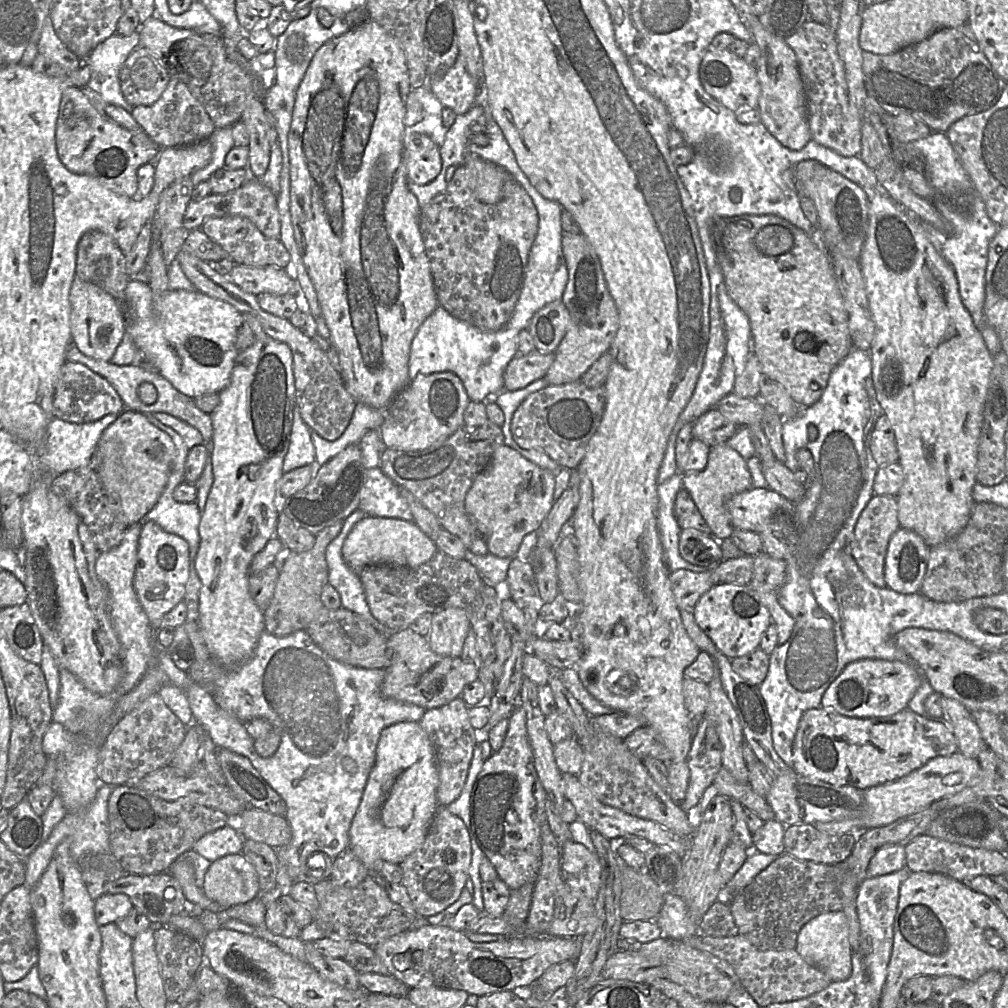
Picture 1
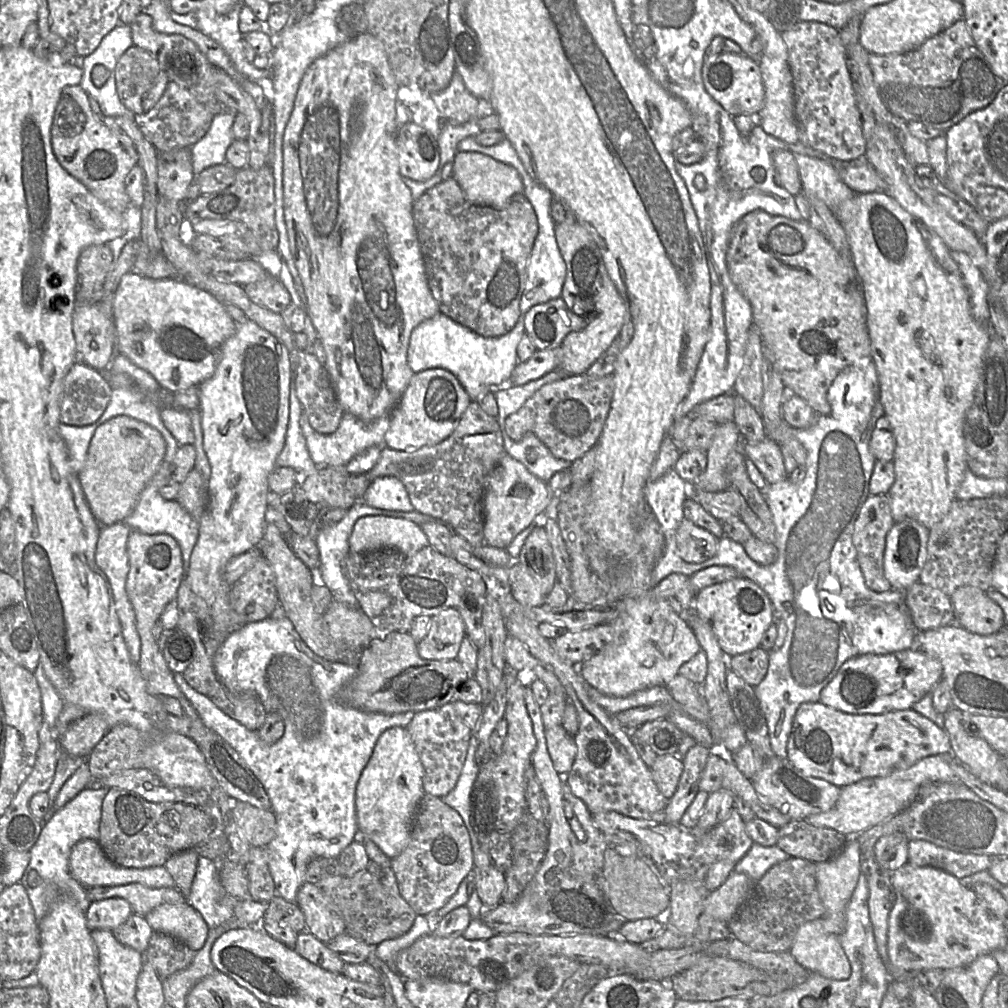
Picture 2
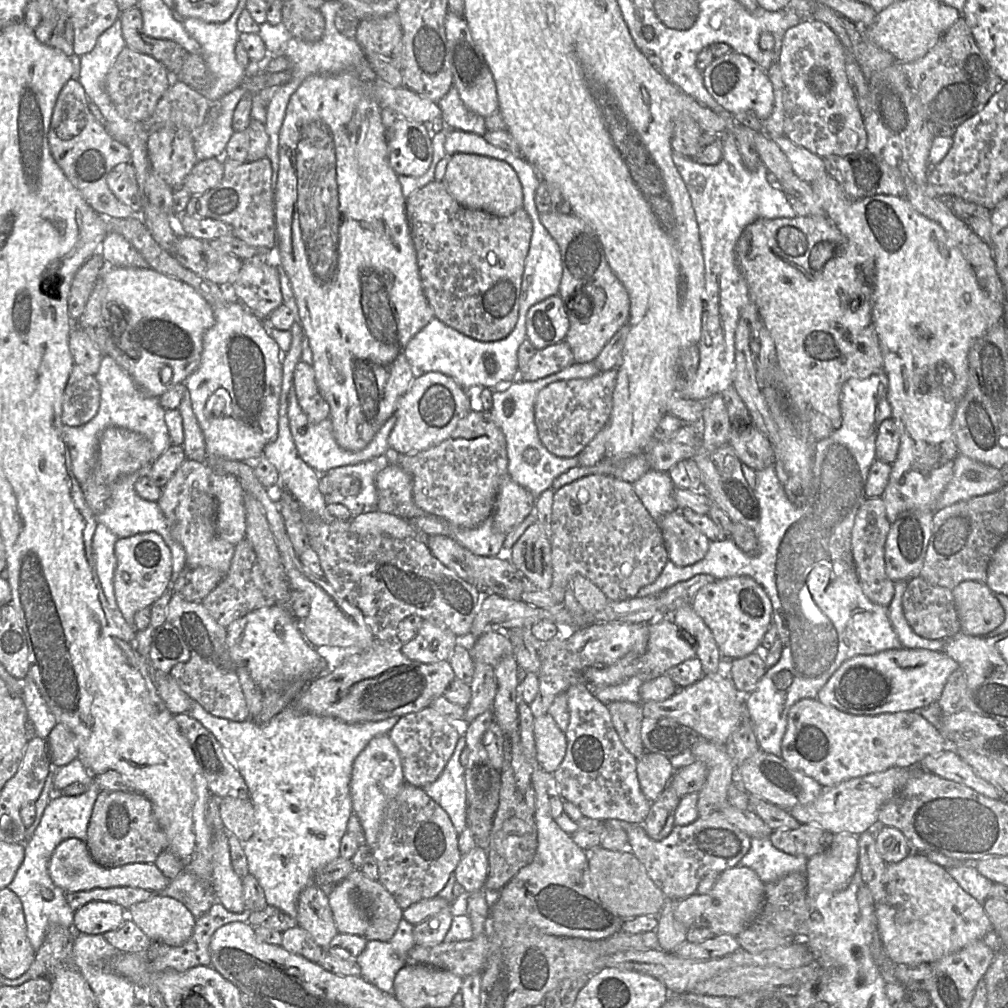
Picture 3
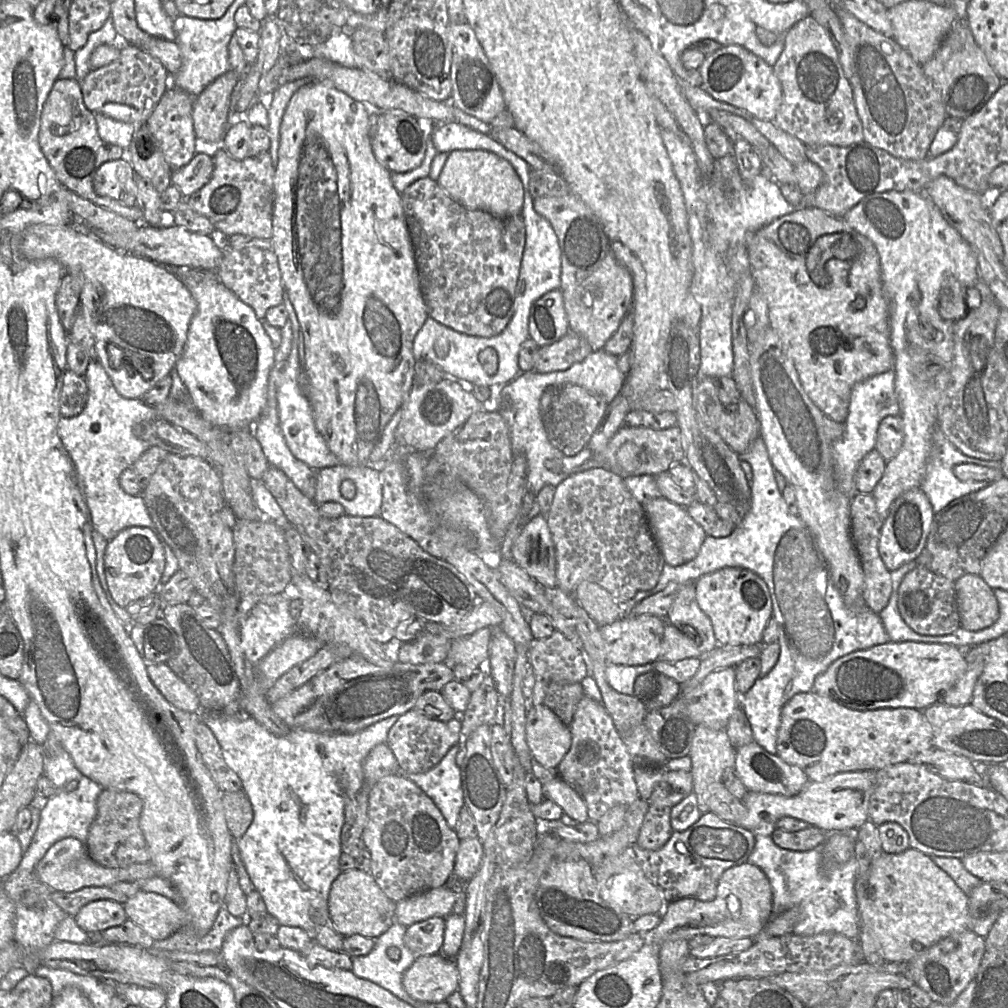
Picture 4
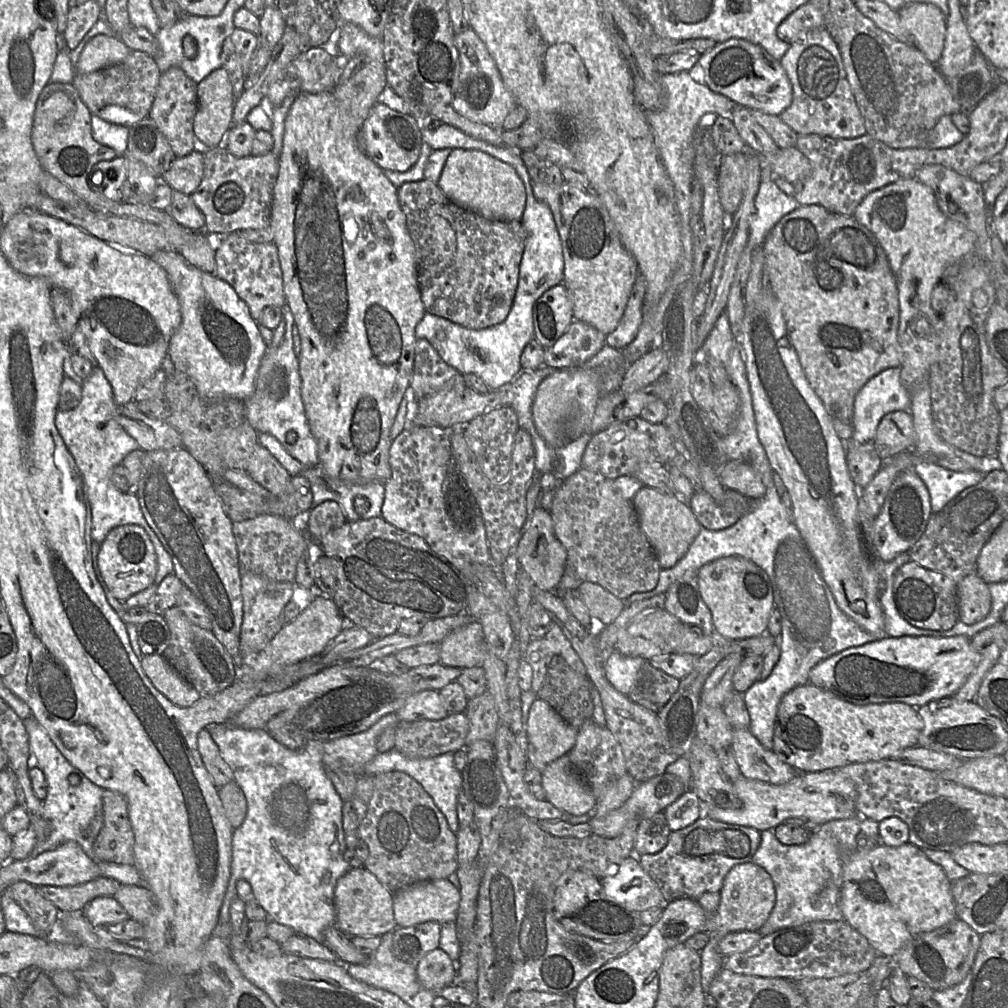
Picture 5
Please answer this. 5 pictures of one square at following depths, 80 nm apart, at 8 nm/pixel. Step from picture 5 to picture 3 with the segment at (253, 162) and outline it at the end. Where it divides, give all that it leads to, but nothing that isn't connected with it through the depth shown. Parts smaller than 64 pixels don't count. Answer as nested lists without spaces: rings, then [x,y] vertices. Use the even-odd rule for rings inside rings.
[[[268,157],[239,163],[222,158],[222,181],[203,194],[193,194],[185,213],[198,218],[210,218],[226,223],[233,235],[248,245],[271,251],[276,247],[274,197],[271,189],[272,167]]]

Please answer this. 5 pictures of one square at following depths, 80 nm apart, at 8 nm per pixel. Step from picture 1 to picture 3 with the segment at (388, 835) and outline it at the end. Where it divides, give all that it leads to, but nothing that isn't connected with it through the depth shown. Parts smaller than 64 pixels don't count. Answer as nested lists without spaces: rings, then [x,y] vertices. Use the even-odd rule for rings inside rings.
[[[389,735],[373,738],[356,758],[351,778],[352,810],[359,818],[371,850],[377,844],[387,804],[398,794],[404,783],[400,755]]]

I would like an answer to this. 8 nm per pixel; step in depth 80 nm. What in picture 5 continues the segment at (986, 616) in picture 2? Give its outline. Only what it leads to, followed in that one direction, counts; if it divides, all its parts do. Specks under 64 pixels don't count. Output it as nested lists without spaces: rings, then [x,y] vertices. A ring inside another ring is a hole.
[[[972,573],[964,577],[957,587],[960,621],[967,625],[982,621],[992,607],[989,585],[977,573]]]

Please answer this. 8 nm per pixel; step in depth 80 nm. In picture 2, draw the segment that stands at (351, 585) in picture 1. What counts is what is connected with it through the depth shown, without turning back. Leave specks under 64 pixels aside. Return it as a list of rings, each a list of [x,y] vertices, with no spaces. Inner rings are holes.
[[[356,502],[347,512],[347,514],[334,525],[320,528],[317,530],[314,538],[319,551],[319,566],[317,577],[331,591],[334,600],[337,600],[346,606],[361,610],[358,601],[350,588],[349,582],[344,574],[343,567],[347,553],[349,552],[348,538],[351,534],[355,522],[363,516],[385,515],[385,510],[370,507],[363,502]]]

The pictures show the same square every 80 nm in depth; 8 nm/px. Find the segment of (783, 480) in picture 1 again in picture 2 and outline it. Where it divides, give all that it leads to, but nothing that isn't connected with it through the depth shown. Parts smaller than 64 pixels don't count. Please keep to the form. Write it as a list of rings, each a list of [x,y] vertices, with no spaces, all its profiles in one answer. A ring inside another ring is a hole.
[[[766,438],[757,443],[745,442],[742,453],[759,470],[767,485],[781,482],[788,477],[779,445]]]

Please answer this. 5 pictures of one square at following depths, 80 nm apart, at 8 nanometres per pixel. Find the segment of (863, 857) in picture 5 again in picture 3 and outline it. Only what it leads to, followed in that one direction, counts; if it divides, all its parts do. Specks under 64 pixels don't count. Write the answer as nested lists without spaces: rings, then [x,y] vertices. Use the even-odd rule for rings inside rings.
[[[912,852],[906,858],[897,863],[887,863],[886,870],[886,898],[885,901],[875,905],[875,912],[878,920],[880,936],[888,957],[896,964],[916,964],[916,963],[933,963],[942,957],[954,953],[968,944],[985,939],[993,932],[992,923],[985,911],[984,904],[968,892],[966,892],[959,883],[949,874],[942,866],[929,860],[924,853]]]

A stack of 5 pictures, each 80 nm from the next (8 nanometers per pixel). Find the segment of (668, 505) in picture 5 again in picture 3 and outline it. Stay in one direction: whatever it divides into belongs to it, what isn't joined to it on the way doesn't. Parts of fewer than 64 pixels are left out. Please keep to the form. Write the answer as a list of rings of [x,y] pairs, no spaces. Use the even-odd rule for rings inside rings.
[[[675,510],[663,516],[659,527],[665,541],[668,559],[677,566],[695,564],[706,555],[710,540],[683,517],[681,510]]]

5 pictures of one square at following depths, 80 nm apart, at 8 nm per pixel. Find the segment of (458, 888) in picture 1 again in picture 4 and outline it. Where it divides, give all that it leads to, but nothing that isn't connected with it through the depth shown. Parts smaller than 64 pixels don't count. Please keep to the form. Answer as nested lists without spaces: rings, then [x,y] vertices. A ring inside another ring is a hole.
[[[404,774],[381,778],[369,787],[368,821],[362,841],[371,854],[371,872],[395,903],[445,886],[454,874],[459,838],[433,800]]]

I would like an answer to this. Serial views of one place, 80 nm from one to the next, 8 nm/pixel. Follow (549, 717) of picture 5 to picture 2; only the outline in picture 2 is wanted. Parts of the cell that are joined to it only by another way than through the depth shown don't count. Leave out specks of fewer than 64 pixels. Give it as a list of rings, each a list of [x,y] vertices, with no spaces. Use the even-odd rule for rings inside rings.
[[[557,725],[545,727],[545,738],[548,753],[555,770],[560,775],[567,775],[577,754],[574,736],[569,734],[562,725]]]

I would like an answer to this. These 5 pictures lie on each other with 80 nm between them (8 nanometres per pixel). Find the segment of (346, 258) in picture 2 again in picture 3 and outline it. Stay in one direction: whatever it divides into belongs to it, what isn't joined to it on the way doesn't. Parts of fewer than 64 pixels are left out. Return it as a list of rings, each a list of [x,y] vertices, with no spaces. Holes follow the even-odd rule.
[[[366,57],[356,71],[338,74],[315,74],[307,77],[292,94],[279,133],[279,172],[274,192],[274,216],[276,224],[276,245],[281,265],[284,268],[298,307],[299,322],[312,351],[312,368],[318,390],[329,406],[336,443],[345,450],[358,451],[365,448],[382,425],[394,415],[400,398],[407,392],[417,373],[407,361],[405,349],[409,341],[435,318],[421,284],[416,250],[410,235],[406,215],[406,199],[403,196],[398,175],[388,161],[386,131],[382,118],[382,108],[365,93],[365,85],[375,80],[377,75]]]

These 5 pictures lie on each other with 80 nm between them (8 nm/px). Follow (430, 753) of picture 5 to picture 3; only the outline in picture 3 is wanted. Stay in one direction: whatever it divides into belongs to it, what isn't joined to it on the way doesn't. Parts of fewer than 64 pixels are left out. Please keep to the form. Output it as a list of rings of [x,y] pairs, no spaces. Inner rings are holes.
[[[427,707],[400,717],[388,735],[399,752],[405,782],[423,788],[438,779],[464,734],[461,726],[452,725],[433,708]]]

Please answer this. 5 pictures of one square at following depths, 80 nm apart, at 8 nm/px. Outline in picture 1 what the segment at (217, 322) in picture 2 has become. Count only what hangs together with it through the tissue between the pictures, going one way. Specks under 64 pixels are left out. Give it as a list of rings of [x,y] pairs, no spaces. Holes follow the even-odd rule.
[[[132,277],[125,288],[124,292],[126,332],[129,333],[135,343],[138,352],[143,356],[144,360],[150,364],[152,369],[156,370],[161,376],[166,378],[181,393],[196,398],[204,394],[219,393],[230,382],[231,374],[237,356],[251,346],[255,342],[255,334],[251,327],[245,322],[244,315],[234,306],[220,299],[208,296],[198,290],[169,290],[163,296],[153,296],[152,289],[147,281]]]

